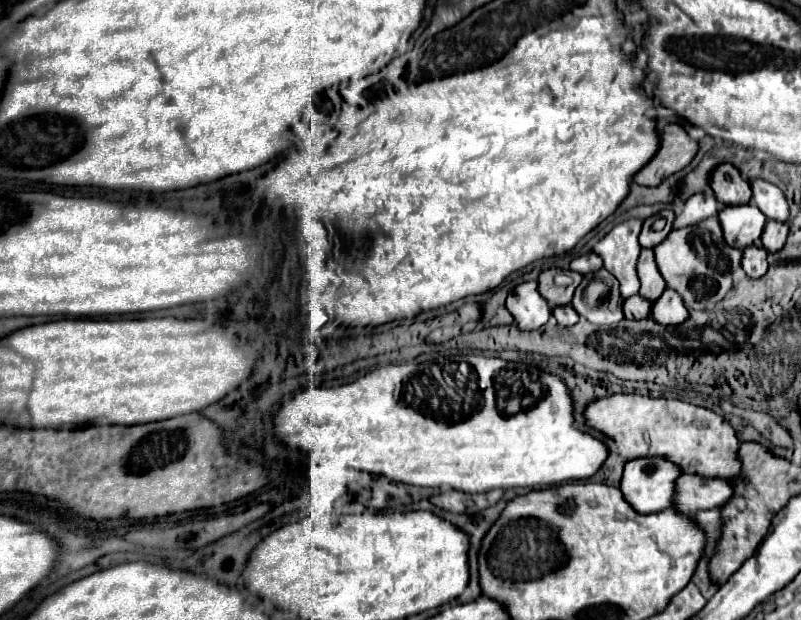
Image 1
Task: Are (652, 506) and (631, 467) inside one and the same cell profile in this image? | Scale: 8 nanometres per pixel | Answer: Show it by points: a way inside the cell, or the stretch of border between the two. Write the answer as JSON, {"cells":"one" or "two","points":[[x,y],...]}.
{"cells":"one","points":[[644,493]]}

